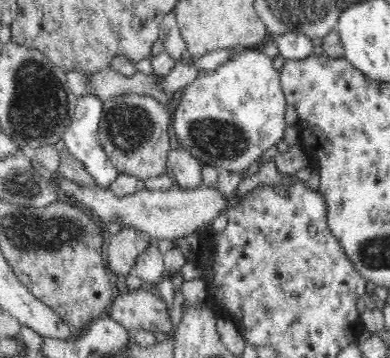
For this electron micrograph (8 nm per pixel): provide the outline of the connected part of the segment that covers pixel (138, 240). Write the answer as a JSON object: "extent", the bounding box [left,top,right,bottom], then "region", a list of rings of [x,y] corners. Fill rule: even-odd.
{"extent":[105,227,150,276],"region":[[[122,227],[117,234],[112,235],[106,246],[105,260],[108,270],[117,276],[127,276],[132,270],[135,260],[150,245],[150,237],[136,229]]]}

